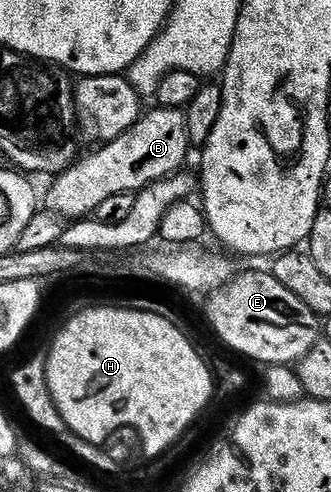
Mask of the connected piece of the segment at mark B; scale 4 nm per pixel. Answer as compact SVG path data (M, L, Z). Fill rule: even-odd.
M154 107L151 113L150 110L143 112L138 121L132 127L128 127L128 131L124 131L124 135L120 135L114 141L107 141L101 147L95 149L98 150L95 153L88 154L83 161L82 158L75 160L70 168L57 174L51 180L54 182L51 183L46 197L44 193L45 208L67 222L86 219L97 214L100 203L104 203L104 199L109 199L112 195L120 195L121 193L137 194L139 191L148 188L152 183L163 181L165 177L172 177L179 172L185 166L182 164L186 161L186 152L191 152L192 149L185 112L180 109Z

